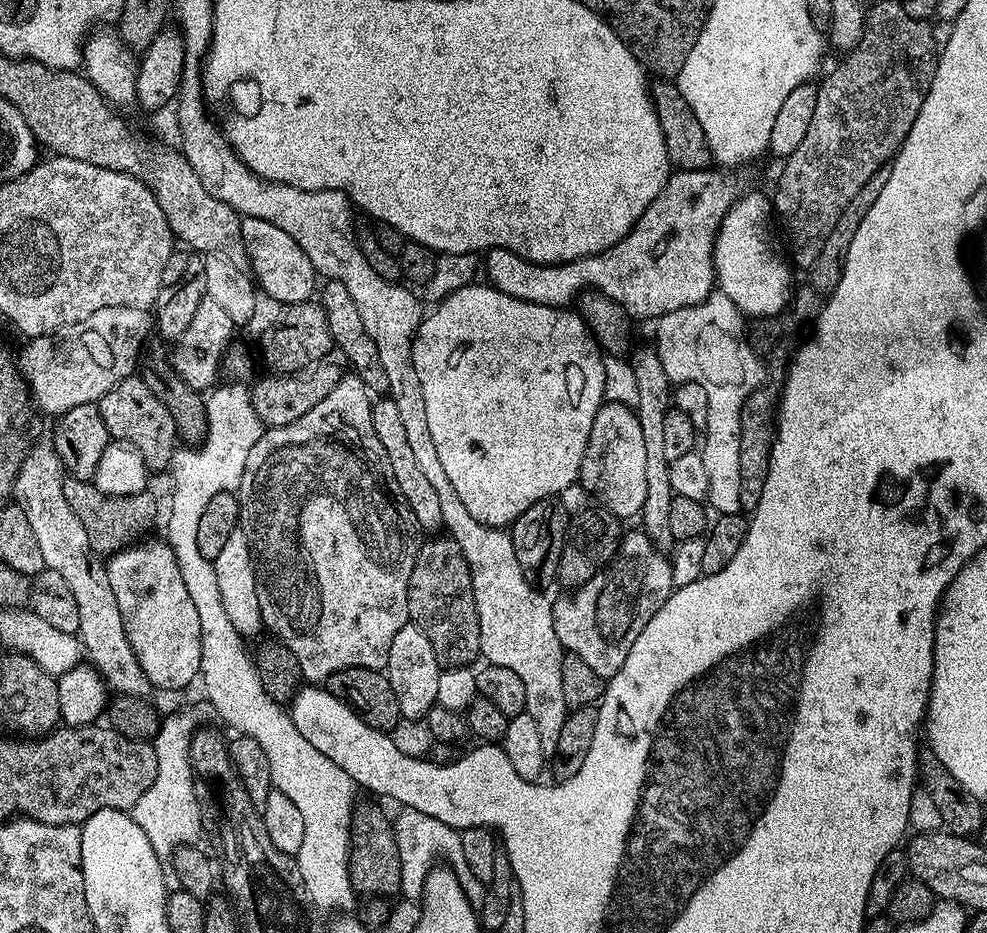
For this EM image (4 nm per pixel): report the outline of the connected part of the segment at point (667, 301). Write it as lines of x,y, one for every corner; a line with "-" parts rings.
712,168
690,170
689,172
673,171
668,177
666,186
650,206
638,218
635,229
622,238
610,250
599,252
586,258
571,260
568,264
535,264
505,248
489,248
482,260
482,272
486,274
487,283
510,298
534,302
551,308
566,308
585,290
595,290
614,298
618,306
627,310
629,316
649,322
674,310
694,306
708,297
709,291
717,287
716,267
712,251
718,234
730,206
738,199
735,175
727,171
716,172

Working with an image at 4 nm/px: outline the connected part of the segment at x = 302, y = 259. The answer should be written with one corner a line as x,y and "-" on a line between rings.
245,216
241,222
241,234
246,246
246,254
249,256
251,275
263,295
265,292
270,299
277,300
277,305
280,306
301,304
313,299
318,288
316,271
310,258
302,254
302,246
298,246
298,242
294,242
294,238
286,234
286,230
278,230
274,222

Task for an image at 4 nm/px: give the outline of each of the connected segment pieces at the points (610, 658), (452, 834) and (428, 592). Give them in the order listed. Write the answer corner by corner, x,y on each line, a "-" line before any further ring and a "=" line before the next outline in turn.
643,530
625,531
611,564
605,564
594,578
553,603
552,617
558,642
565,653
582,658
594,674
611,678
622,670
622,662
626,662
634,638
642,634
646,622
654,618
673,591
669,557
=
403,807
400,814
393,819
395,841
398,845
400,891
403,899
417,901
423,895
425,879
431,872
434,858
442,858
448,863
459,878
463,892
473,904
481,902
485,898
486,886
481,880
475,878
470,866
466,863
463,853
462,840
459,829
446,826
428,814
420,810
=
439,535
431,538
425,539
421,545
418,555
415,558
415,568
411,571
410,574
410,584
407,587
407,612
409,621
417,628
422,630
423,634
425,634
426,638
430,639
430,646
433,647
435,660
439,662
442,668
458,668
465,667
474,664
474,660
481,655
481,628
480,623
478,622
478,614
477,614
477,604
474,602
474,594
473,594
473,580
470,578
469,566
466,562
464,555
461,552
461,548
458,546
456,542
452,540
451,537
447,535

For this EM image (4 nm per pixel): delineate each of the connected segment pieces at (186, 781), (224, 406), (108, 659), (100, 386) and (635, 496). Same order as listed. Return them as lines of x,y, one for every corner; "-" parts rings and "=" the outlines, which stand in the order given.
172,712
161,719
160,728
154,737
156,757
160,763
158,774
150,790
146,790
146,794
142,794
142,798
138,798
138,802
130,809
131,816
142,827
146,838
150,840
150,846
154,847
156,856
161,860
169,859
179,846
193,845
202,828
200,804
196,801
197,781
193,773
186,770
183,763
168,764
168,760
187,761
192,733
197,728
196,716
192,712
=
232,382
226,388
217,386
207,393
204,402
204,418
206,427
202,439
195,446
180,446
172,453
172,463
170,465
170,473
172,472
172,501
168,504
168,536
166,535
167,544
172,547
172,554
178,564
178,570
182,574
182,582
186,582
186,591
190,594
191,600
194,602
194,610
198,614
198,623
202,626
202,662
200,663
200,674
198,677
199,683
204,683
204,692
208,695
208,700
212,703
212,708
229,724
233,729
233,733
241,736
249,736
254,738
254,742
258,742
258,746
262,746
262,750
266,754
266,762
270,766
270,774
272,775
272,787
277,792
286,794
286,798
290,798
290,802
294,802
294,806
298,806
298,814
302,814
302,850
298,850
298,854
294,857
296,865
300,867
302,874
302,882
308,891
308,897
312,899
313,905
317,909
323,908
344,908
340,910
348,910
353,907
354,893
352,891
352,883
348,877
348,849
352,846
352,810
357,803
358,785
352,781
350,774
346,774
346,770
342,770
338,766
334,766
334,762
330,762
330,758
326,758
326,754
318,754
318,750
314,750
314,746
310,746
310,742
306,742
306,738
302,738
302,734
298,734
298,730
294,726
291,715
282,709
281,701
272,700
266,694
266,690
262,690
260,679
254,667
253,657
244,649
246,644
245,637
241,636
238,630
234,630
234,624
230,622
230,618
226,618
226,610
222,607
222,598
218,595
218,580
214,574
214,566
211,560
202,558
201,552
198,551
198,521
202,519
202,510
206,507
206,502
210,502
210,498
214,498
214,494
222,494
223,492
236,492
242,482
242,470
246,470
246,457
249,456
250,450
254,450
254,442
258,442
262,425
255,413
255,408
252,405
252,393
249,385
244,385
244,382
=
51,447
36,448
33,452
31,449
20,463
17,472
12,490
14,503
22,506
22,514
26,514
30,530
34,530
34,539
42,549
44,567
56,571
74,594
80,627
78,639
83,645
87,659
99,672
100,679
113,693
147,697
150,685
126,638
122,614
118,614
118,598
114,598
114,590
110,590
105,561
97,556
90,546
90,538
86,538
86,530
78,514
70,510
66,494
62,494
65,479
66,473
60,467
60,459
=
106,306
82,322
62,326
53,335
31,337
28,345
19,349
18,369
35,407
37,404
46,415
59,418
74,406
96,404
118,382
135,373
142,342
153,328
153,317
143,308
=
612,401
601,405
590,428
578,483
617,519
637,517
643,511
647,493
646,442
643,441
641,423
629,405

